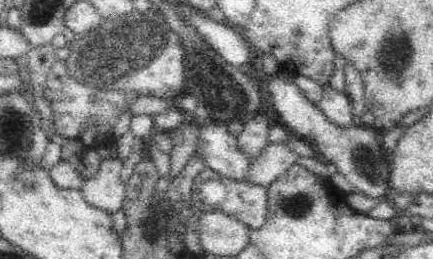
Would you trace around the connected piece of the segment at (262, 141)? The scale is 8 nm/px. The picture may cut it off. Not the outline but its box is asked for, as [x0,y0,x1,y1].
[237,113,271,158]

